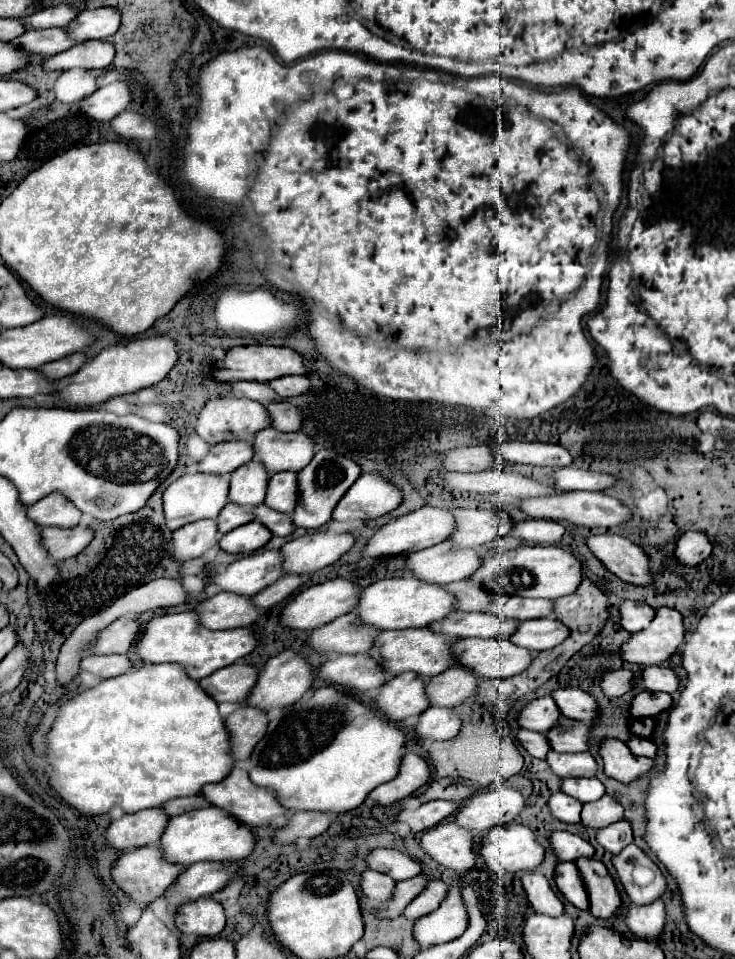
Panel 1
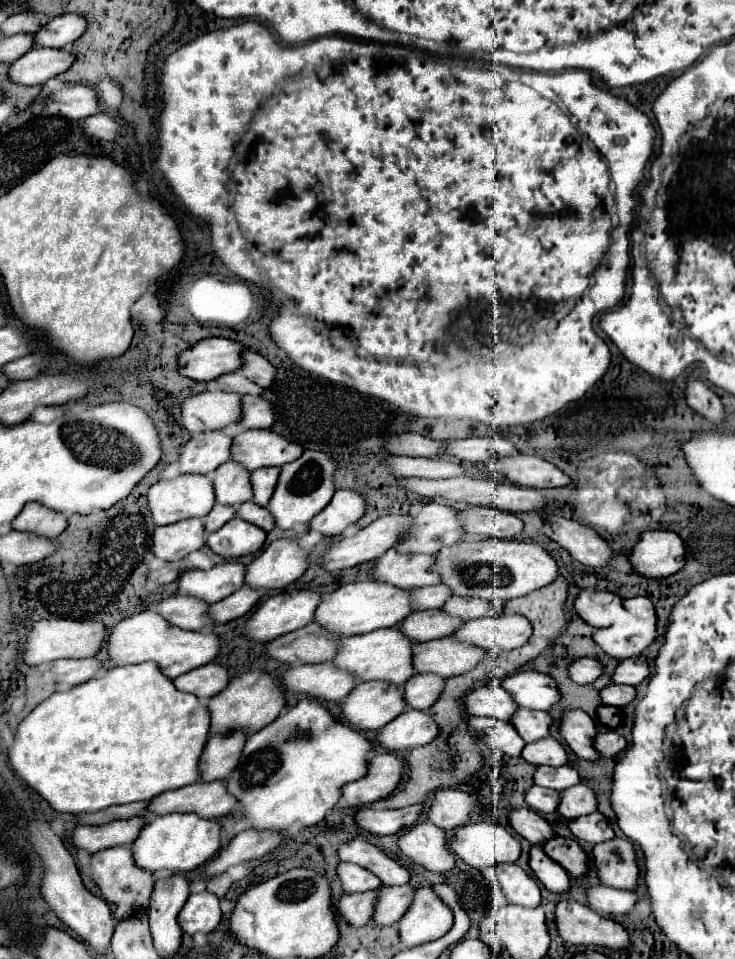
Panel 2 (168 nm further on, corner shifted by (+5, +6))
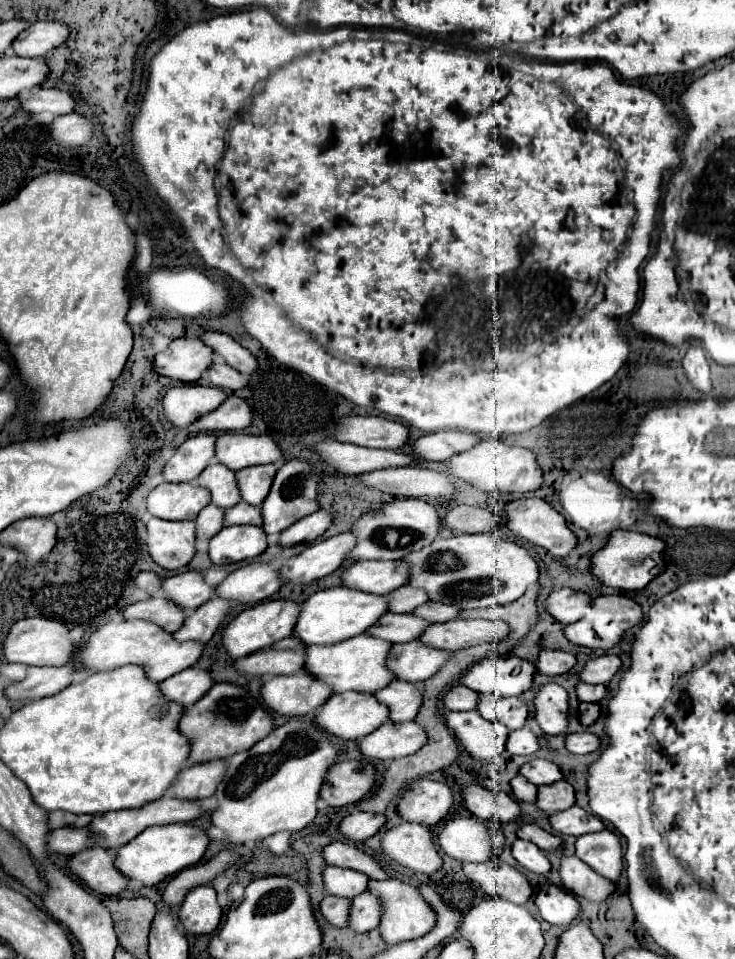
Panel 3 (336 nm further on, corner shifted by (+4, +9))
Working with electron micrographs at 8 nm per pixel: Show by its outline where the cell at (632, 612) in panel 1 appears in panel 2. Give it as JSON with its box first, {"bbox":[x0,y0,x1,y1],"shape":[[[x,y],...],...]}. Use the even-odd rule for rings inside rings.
{"bbox":[572,588,624,628],"shape":[[[592,588],[582,590],[572,608],[578,618],[594,628],[612,626],[620,616],[624,616],[622,598],[612,592],[598,592]]]}

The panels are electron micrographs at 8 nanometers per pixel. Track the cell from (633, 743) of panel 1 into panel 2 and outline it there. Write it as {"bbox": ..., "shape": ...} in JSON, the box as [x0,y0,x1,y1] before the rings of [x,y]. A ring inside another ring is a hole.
{"bbox":[594,732,626,756],"shape":[[[600,732],[594,738],[594,750],[600,756],[616,756],[626,748],[626,740],[618,732]]]}

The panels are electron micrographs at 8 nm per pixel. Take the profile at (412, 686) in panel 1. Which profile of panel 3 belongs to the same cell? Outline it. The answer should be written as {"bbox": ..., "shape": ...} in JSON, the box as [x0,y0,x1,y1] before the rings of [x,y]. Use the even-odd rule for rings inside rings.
{"bbox":[317,691,389,739],"shape":[[[345,691],[331,695],[317,711],[317,723],[341,739],[361,739],[389,719],[389,711],[377,703],[375,695]]]}

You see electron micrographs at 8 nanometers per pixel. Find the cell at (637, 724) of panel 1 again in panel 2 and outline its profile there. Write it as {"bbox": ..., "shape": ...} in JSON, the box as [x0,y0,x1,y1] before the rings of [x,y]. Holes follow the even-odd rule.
{"bbox":[596,706,622,728],"shape":[[[598,706],[596,716],[598,716],[598,720],[600,720],[606,728],[616,728],[616,726],[622,722],[620,710],[618,710],[618,708],[612,708],[612,706]]]}

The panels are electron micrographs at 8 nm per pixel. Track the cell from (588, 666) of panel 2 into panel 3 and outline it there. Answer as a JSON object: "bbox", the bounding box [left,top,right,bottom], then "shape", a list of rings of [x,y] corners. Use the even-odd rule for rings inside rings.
{"bbox":[535,651,577,675],"shape":[[[541,651],[535,665],[543,675],[563,675],[563,673],[569,673],[577,665],[577,653]]]}

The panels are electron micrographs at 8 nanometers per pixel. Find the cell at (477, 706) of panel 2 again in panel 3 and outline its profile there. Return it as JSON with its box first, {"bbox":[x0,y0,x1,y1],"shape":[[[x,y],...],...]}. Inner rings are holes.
{"bbox":[443,685,481,711],"shape":[[[457,685],[447,691],[443,703],[449,711],[475,711],[481,695],[465,685]]]}

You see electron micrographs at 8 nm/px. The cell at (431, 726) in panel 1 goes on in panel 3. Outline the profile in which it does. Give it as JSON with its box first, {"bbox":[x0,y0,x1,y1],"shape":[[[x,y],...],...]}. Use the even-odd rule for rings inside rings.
{"bbox":[359,721,425,761],"shape":[[[417,721],[409,723],[383,723],[379,729],[361,739],[359,749],[365,757],[377,761],[389,761],[411,755],[425,745],[425,731],[417,727]]]}

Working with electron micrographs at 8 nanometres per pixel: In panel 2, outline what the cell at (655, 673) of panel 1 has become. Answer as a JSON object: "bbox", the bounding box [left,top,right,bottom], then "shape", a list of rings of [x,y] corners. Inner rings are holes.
{"bbox":[614,656,650,686],"shape":[[[636,656],[636,658],[624,658],[618,662],[618,666],[614,668],[614,684],[628,684],[628,686],[638,686],[644,678],[648,678],[650,670],[646,664],[644,656]]]}

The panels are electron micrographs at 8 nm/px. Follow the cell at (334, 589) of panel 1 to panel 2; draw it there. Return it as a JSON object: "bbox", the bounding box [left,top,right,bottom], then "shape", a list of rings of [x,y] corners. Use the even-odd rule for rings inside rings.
{"bbox":[244,590,320,644],"shape":[[[288,590],[288,592],[280,592],[272,598],[268,598],[264,604],[260,604],[256,608],[256,612],[248,618],[248,622],[244,624],[244,638],[250,642],[258,642],[258,644],[266,644],[272,642],[274,638],[294,632],[298,628],[304,628],[306,624],[310,624],[314,620],[314,610],[320,602],[320,594],[312,592],[312,590]]]}

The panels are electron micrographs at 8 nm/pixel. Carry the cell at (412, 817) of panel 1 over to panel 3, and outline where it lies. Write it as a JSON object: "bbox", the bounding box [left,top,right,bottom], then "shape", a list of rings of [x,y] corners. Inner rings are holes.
{"bbox":[341,811,387,841],"shape":[[[355,811],[341,821],[341,833],[353,841],[365,841],[373,837],[385,823],[387,823],[385,815]]]}

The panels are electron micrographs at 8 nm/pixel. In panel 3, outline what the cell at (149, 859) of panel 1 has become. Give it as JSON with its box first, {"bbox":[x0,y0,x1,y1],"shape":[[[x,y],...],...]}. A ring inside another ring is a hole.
{"bbox":[69,847,129,897],"shape":[[[91,847],[71,857],[69,869],[83,879],[95,893],[115,897],[127,889],[129,879],[115,867],[117,851],[105,851],[103,847]]]}

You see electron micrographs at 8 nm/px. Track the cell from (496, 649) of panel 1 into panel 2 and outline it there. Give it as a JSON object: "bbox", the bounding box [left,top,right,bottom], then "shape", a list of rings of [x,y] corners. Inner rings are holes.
{"bbox":[412,638,486,678],"shape":[[[438,638],[434,642],[412,646],[412,666],[416,674],[438,674],[450,678],[472,670],[482,662],[486,650],[456,642],[454,638]]]}

